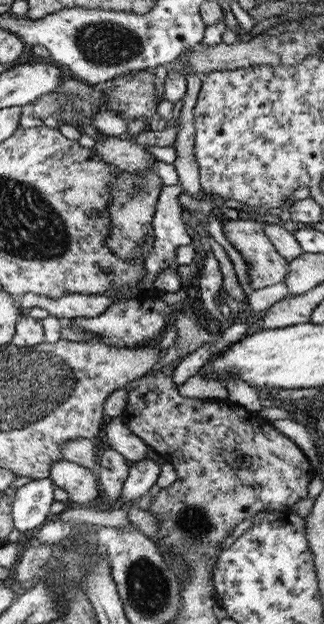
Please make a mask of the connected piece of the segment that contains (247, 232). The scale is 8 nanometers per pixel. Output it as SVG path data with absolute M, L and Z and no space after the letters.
M235 215L222 233L248 263L249 283L254 290L266 288L282 281L288 273L287 261L266 237L264 228L268 224L240 220Z

